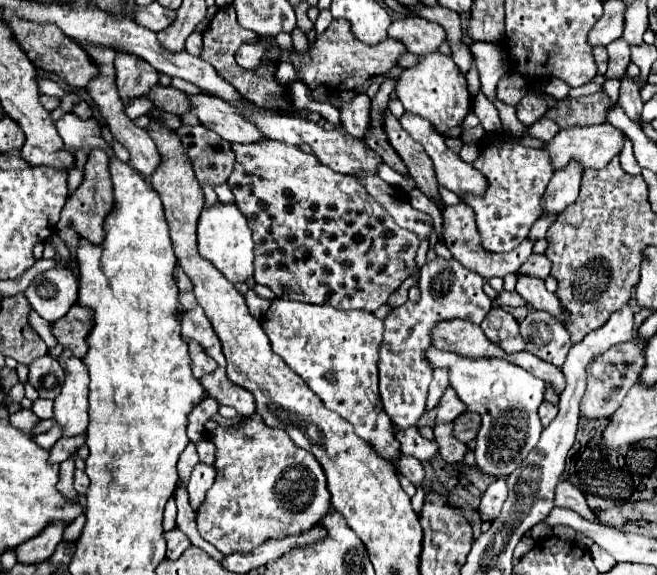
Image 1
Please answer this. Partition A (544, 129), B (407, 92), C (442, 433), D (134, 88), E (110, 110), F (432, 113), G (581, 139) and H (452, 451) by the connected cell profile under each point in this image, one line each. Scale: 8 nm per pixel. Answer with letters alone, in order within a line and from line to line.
A
B F
C H
D
E
G

